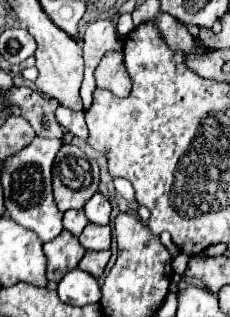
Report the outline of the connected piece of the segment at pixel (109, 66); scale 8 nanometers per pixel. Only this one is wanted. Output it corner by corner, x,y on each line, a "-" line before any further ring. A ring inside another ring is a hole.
109,51
101,59
101,63
95,69
95,83
99,89
107,89
117,97
127,97
131,93
131,87
127,87
131,81
125,65
123,65
123,53

